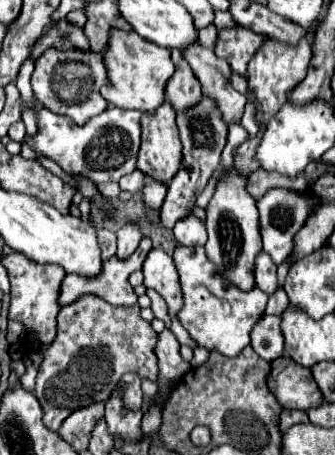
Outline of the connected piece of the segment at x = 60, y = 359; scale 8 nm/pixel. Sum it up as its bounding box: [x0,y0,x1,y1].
[35,295,157,431]

